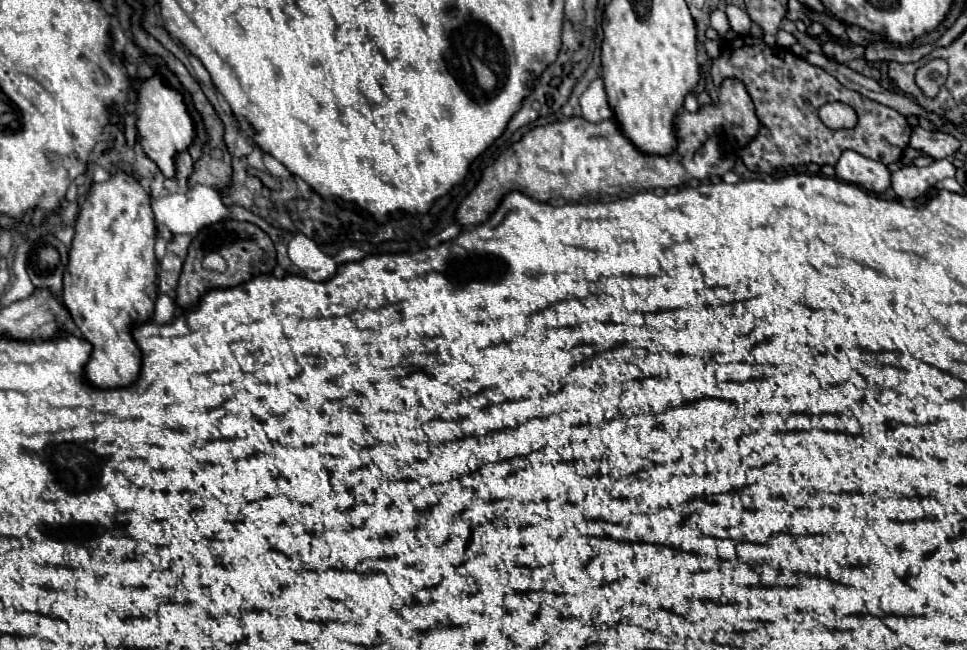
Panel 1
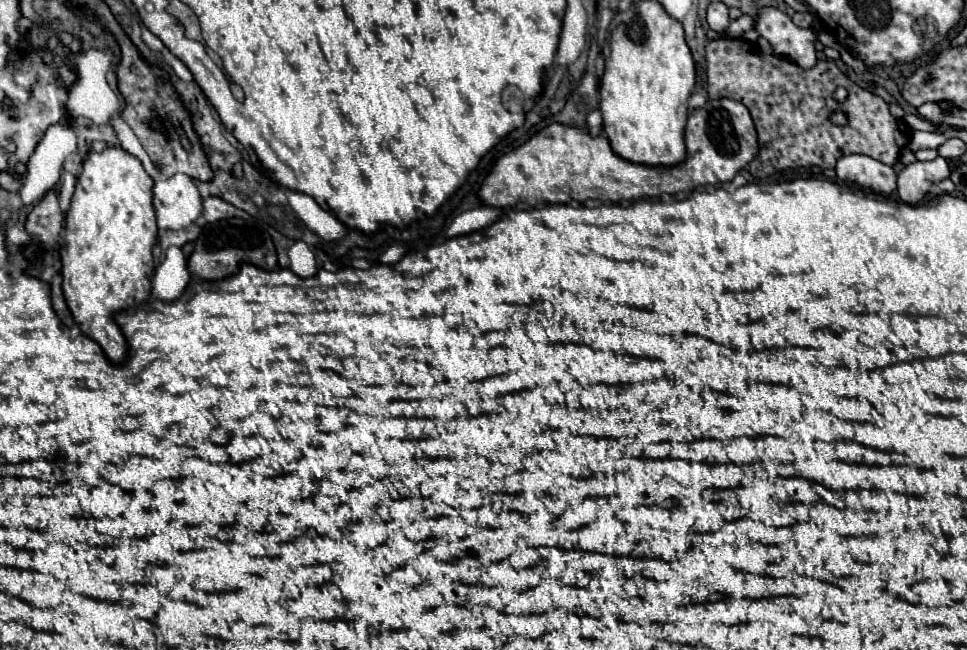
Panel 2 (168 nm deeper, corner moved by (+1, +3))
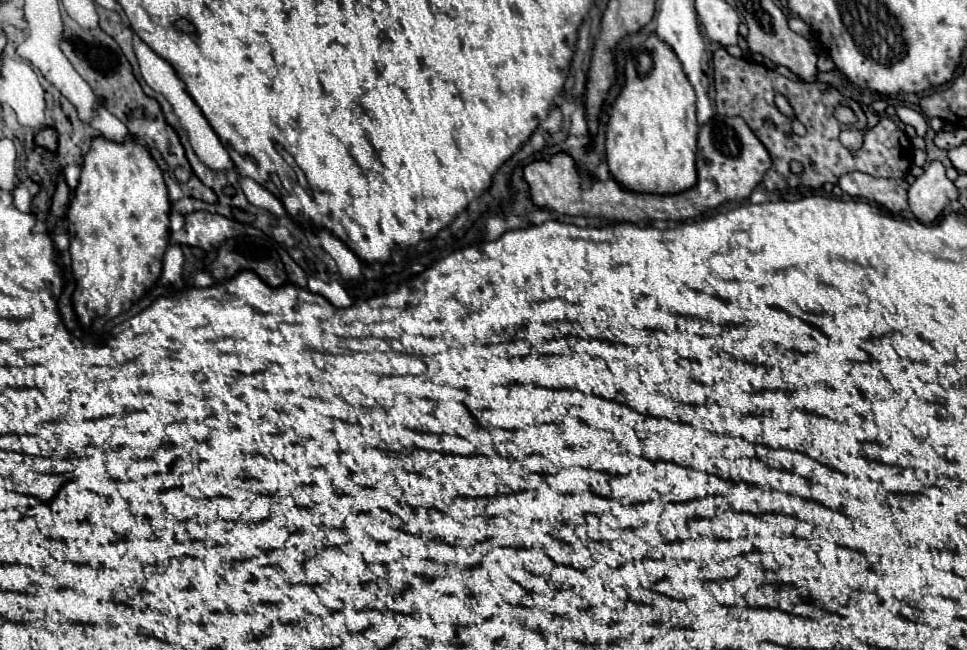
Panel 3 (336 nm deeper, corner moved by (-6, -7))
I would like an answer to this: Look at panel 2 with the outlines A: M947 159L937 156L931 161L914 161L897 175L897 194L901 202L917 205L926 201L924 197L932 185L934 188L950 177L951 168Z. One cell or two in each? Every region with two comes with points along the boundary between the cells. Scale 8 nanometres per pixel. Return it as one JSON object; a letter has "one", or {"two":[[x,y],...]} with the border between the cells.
{"A":"one"}

